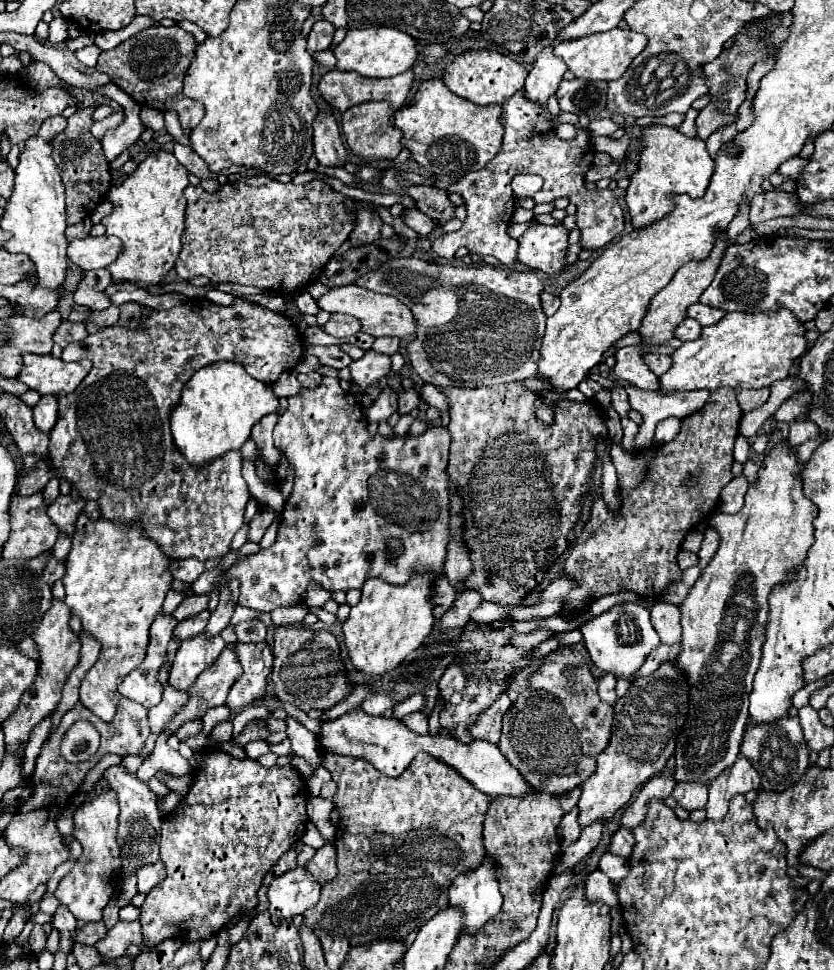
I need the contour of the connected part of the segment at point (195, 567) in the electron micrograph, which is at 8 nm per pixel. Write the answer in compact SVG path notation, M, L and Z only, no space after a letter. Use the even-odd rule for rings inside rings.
M172 559L168 565L168 571L174 579L180 579L184 583L194 583L198 575L204 571L204 563L198 559Z

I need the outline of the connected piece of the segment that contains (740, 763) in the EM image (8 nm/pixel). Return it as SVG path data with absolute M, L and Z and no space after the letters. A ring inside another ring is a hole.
M738 757L738 761L726 769L726 773L720 773L714 783L710 783L706 813L708 819L720 821L726 815L728 801L736 793L746 793L750 789L760 789L760 777L756 769L746 761L746 757Z

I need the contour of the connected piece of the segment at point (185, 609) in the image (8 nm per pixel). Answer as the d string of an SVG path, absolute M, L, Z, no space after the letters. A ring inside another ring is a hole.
M202 593L202 595L192 595L192 597L186 597L178 607L176 611L172 613L178 621L186 619L186 617L192 617L192 615L198 615L200 611L206 609L208 601L210 601L210 595L212 593Z

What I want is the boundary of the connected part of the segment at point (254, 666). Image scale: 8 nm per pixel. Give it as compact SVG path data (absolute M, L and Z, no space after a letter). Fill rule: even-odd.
M264 641L254 645L236 643L236 653L244 673L230 689L230 695L226 699L228 707L242 707L256 699L262 699L262 695L266 693L266 677L272 671L274 659L270 647Z

